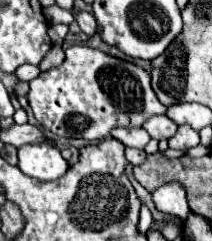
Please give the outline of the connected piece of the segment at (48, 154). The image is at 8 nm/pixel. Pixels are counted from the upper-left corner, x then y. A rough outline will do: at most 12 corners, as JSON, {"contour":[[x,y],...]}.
{"contour":[[50,144],[18,148],[18,168],[50,182],[64,176],[68,162]]}

